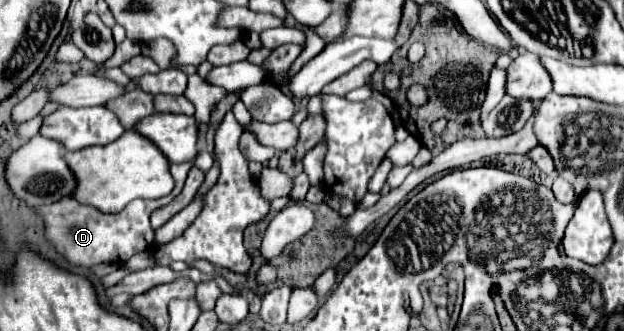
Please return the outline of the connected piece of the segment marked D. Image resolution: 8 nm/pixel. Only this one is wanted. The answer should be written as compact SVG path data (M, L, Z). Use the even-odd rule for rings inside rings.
M170 164L170 172L176 180L174 190L158 200L134 200L118 214L102 214L94 206L86 206L76 202L74 198L64 198L56 204L48 204L44 208L36 208L38 214L42 214L46 224L46 238L54 244L54 248L66 256L70 264L76 266L96 266L102 262L128 262L134 254L140 254L144 250L144 242L148 248L158 248L154 238L154 228L150 226L150 214L156 208L166 206L174 196L180 194L186 174L192 164Z

